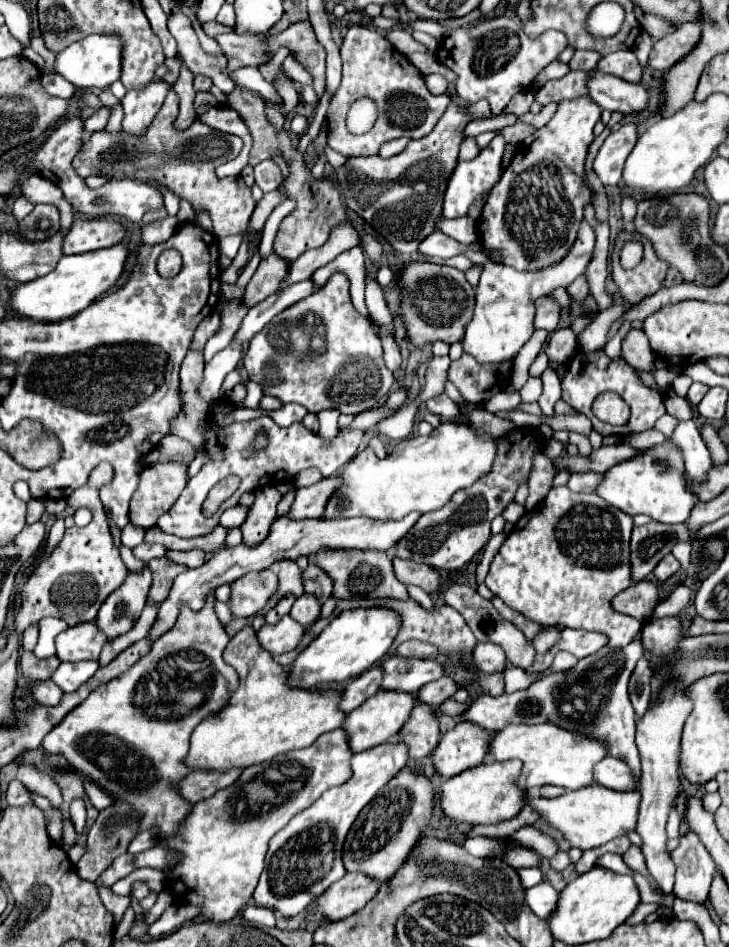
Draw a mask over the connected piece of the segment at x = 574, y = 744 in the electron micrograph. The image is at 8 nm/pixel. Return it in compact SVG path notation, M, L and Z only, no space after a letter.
M509 724L503 730L495 732L495 736L491 738L489 756L493 760L519 758L523 762L523 770L515 780L517 788L521 790L533 792L535 788L541 788L545 784L573 790L593 782L591 778L593 764L605 758L605 744L599 744L597 740L585 740L585 736L575 736L573 732L565 732L563 728L557 728L553 724L539 724L539 726Z

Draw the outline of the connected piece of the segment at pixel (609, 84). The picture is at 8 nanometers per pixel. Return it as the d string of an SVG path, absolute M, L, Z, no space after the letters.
M595 72L589 82L589 94L599 108L621 112L623 116L639 114L647 108L647 90L641 84L629 84L615 76Z

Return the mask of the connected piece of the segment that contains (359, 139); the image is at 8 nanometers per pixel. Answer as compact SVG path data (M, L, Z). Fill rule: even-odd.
M353 24L343 36L343 44L339 50L343 60L343 78L327 110L327 144L333 150L343 156L373 156L387 140L401 136L423 138L435 128L435 124L449 106L449 94L433 96L427 90L421 72L401 52L393 50L393 46L385 38L385 32ZM363 96L369 96L377 102L379 118L371 132L355 136L347 130L345 116L349 106Z

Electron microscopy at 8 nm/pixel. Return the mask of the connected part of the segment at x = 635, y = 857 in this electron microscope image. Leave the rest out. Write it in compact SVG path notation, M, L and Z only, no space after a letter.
M631 844L629 846L629 850L623 854L623 862L631 868L631 870L635 870L635 872L639 872L639 874L643 874L643 876L647 876L651 882L653 882L653 878L645 872L645 858L641 856L641 850L639 850L639 846L635 846L635 844Z

